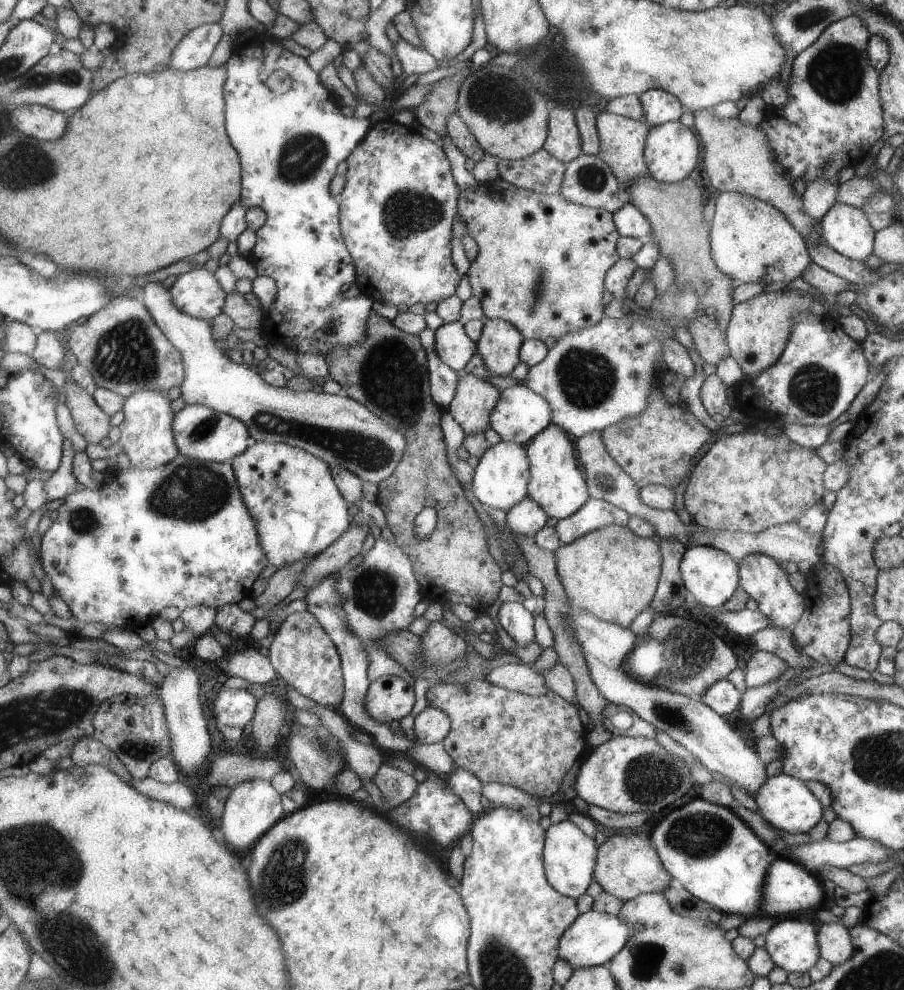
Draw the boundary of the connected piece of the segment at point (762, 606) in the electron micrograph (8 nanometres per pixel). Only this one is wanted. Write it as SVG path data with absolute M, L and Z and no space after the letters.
M749 553L739 561L739 586L745 589L748 596L757 602L757 610L770 618L768 626L783 628L793 625L805 611L805 600L789 586L787 574L779 568L777 561L763 553Z

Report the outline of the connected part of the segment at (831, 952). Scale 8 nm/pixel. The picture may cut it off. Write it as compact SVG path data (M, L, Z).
M821 923L816 939L819 958L832 965L844 963L852 955L853 947L848 930L839 923Z

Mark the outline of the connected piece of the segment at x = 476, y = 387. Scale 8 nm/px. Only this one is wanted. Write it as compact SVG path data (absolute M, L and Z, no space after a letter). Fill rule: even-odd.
M460 372L458 389L448 408L463 425L466 434L485 432L491 424L492 410L500 402L503 390L475 374Z

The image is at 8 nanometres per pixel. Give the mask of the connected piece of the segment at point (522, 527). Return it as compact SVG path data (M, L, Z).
M527 495L508 512L508 523L515 534L533 536L537 534L539 527L545 524L547 517L544 508Z

